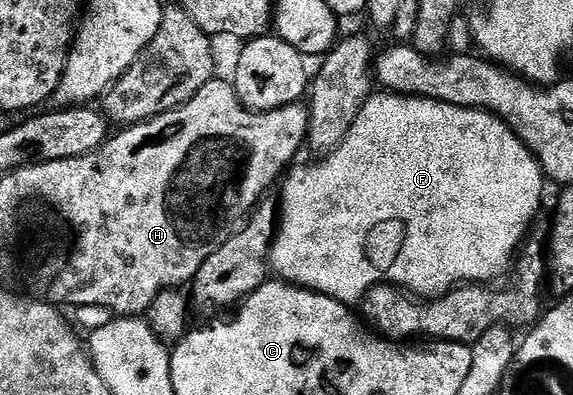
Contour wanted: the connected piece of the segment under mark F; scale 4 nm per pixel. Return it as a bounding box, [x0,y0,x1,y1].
[269,92,545,304]

